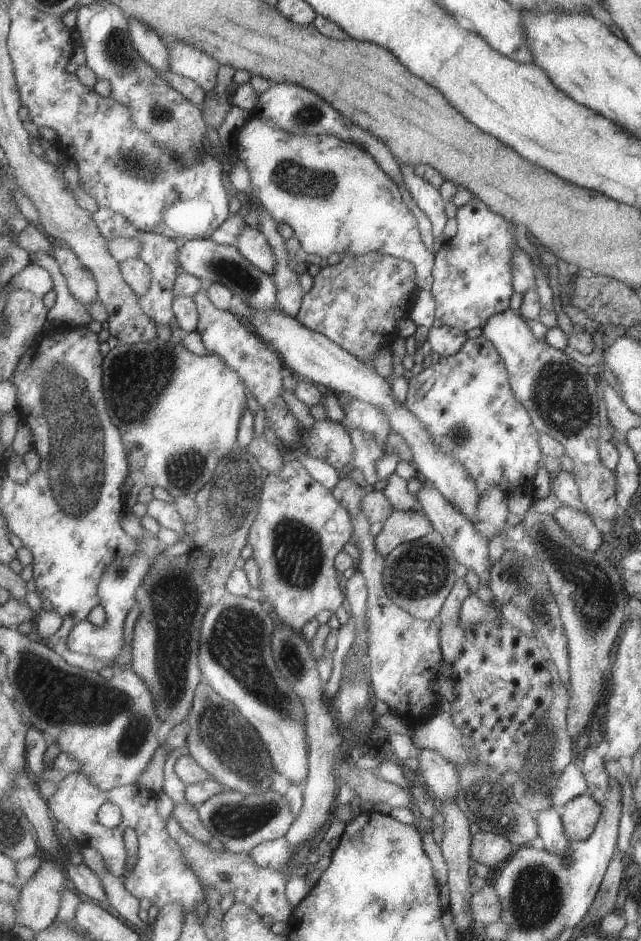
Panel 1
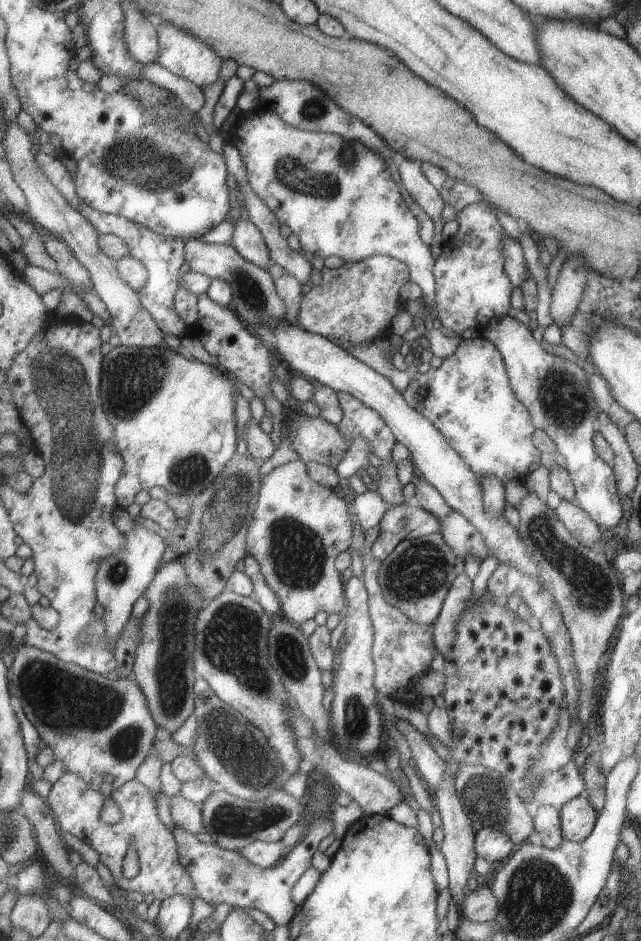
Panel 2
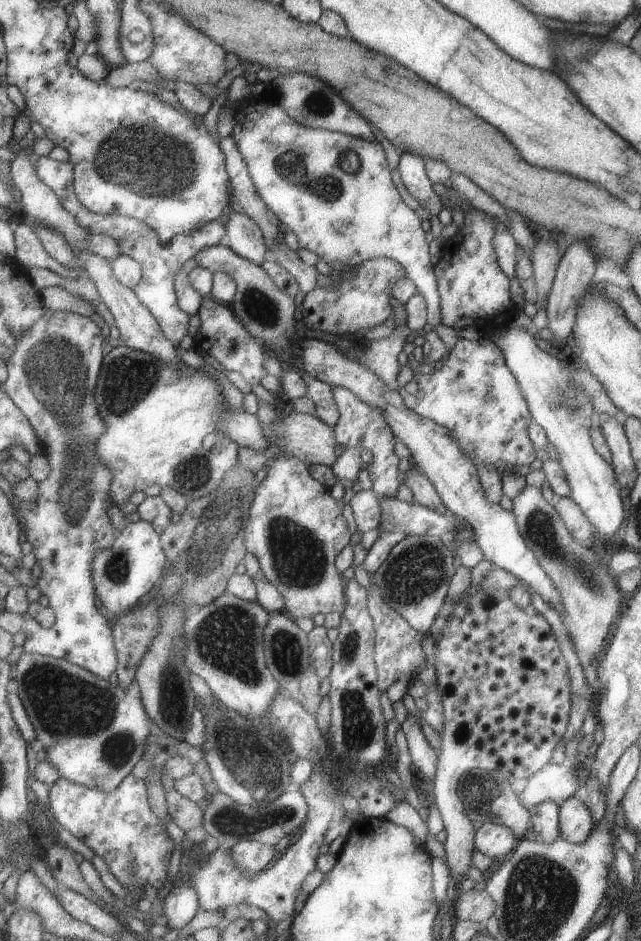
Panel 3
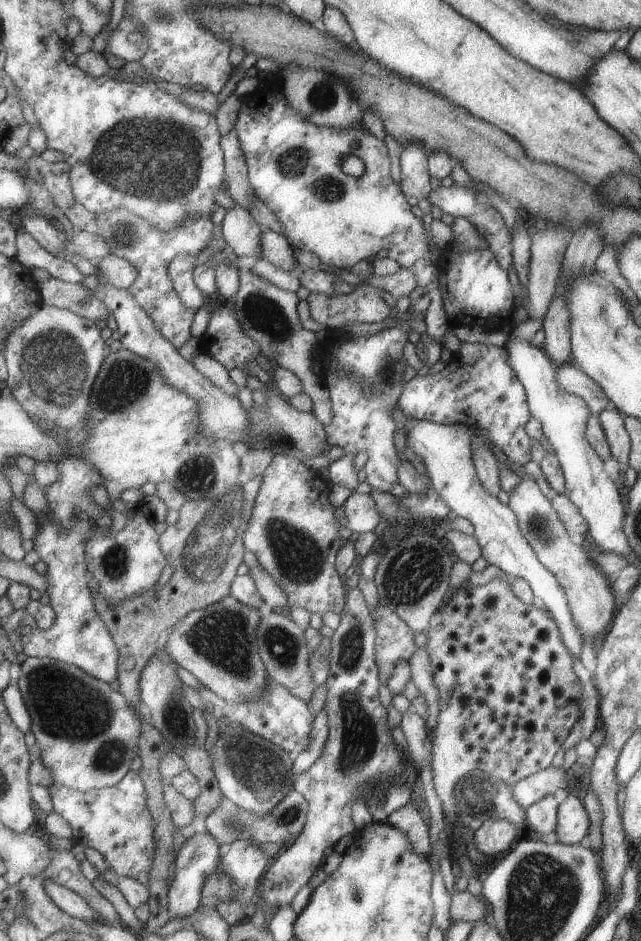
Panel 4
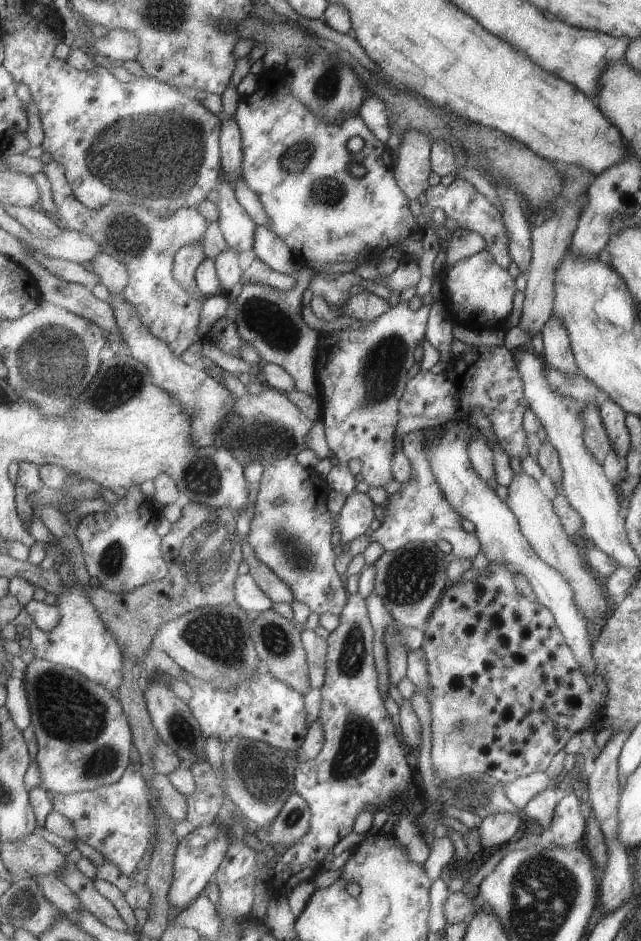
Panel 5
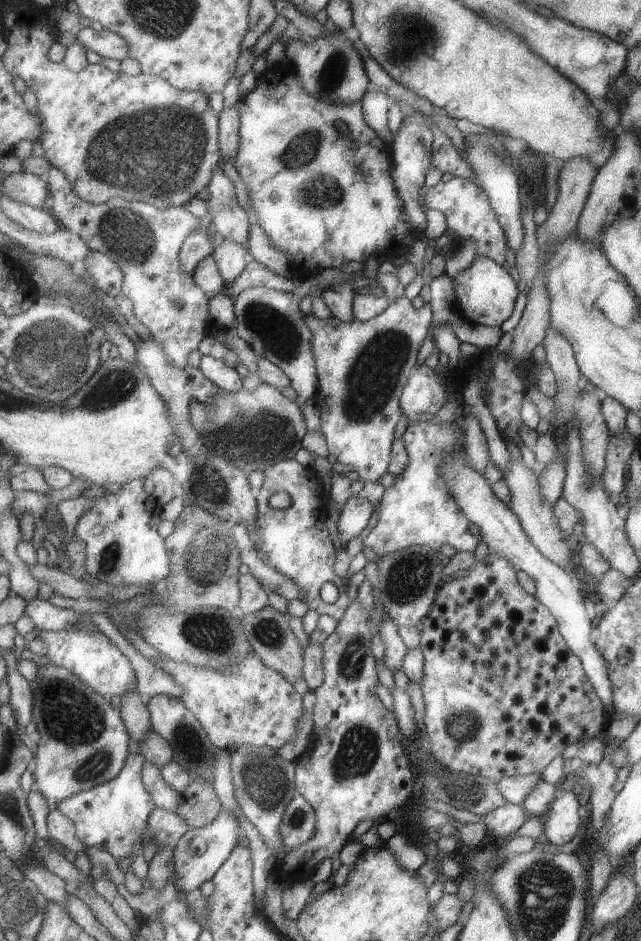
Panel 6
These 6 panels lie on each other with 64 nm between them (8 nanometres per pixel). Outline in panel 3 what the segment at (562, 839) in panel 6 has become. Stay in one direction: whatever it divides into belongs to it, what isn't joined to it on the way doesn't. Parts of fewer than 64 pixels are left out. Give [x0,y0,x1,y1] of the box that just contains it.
[560,797,593,843]

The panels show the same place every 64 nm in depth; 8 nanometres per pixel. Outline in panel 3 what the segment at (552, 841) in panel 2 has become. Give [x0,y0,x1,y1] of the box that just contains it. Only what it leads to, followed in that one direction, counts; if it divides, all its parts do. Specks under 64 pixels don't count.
[532,801,561,843]

